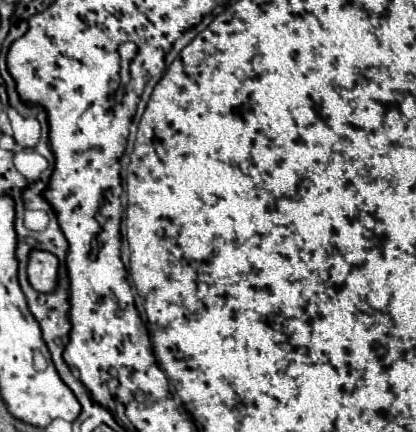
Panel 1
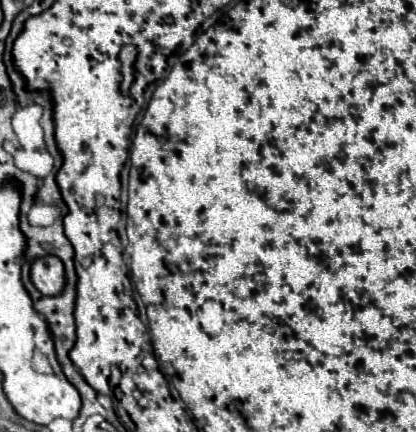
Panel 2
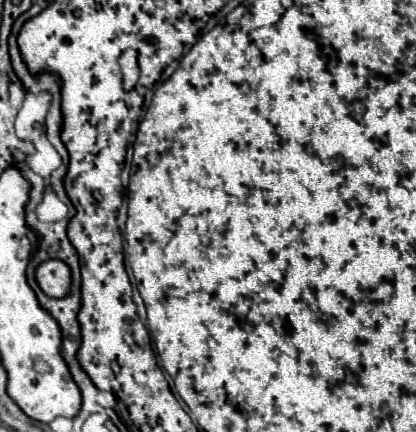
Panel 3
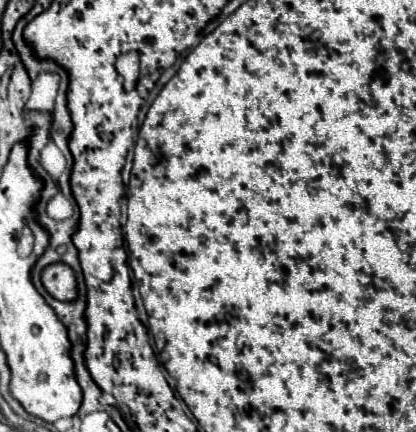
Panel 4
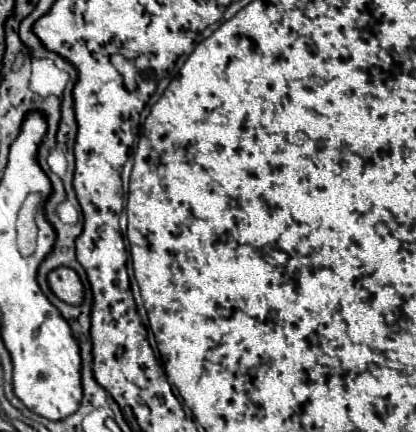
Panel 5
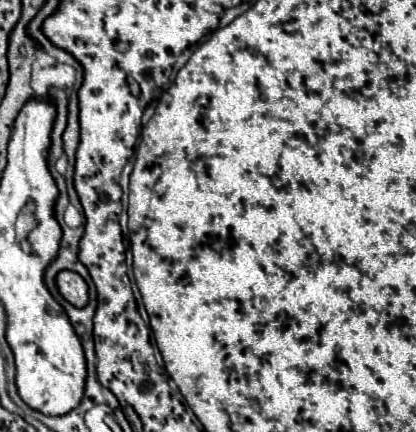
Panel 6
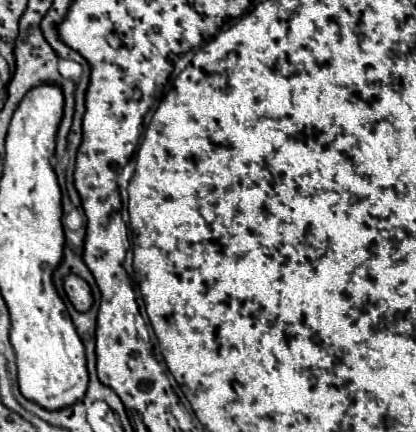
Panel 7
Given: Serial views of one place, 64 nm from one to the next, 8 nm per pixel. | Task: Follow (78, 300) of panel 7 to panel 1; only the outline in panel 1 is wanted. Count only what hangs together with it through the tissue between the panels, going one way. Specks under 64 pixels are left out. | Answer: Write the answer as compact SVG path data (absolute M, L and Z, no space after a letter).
M34 250L30 252L30 262L28 262L28 280L32 288L38 292L52 292L58 284L58 268L60 262L54 254Z

